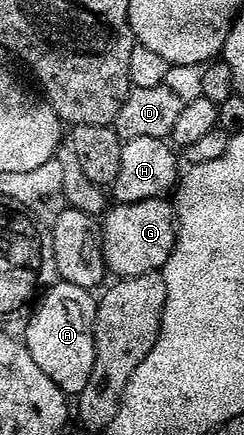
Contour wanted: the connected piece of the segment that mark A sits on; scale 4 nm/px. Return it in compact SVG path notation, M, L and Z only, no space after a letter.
M56 281L54 286L46 287L45 293L38 299L39 307L31 314L31 319L27 322L27 338L25 345L29 356L33 356L37 368L57 384L64 394L68 396L78 396L89 384L89 372L93 372L93 360L95 359L95 308L96 299L92 291L85 287L78 287L62 281Z

